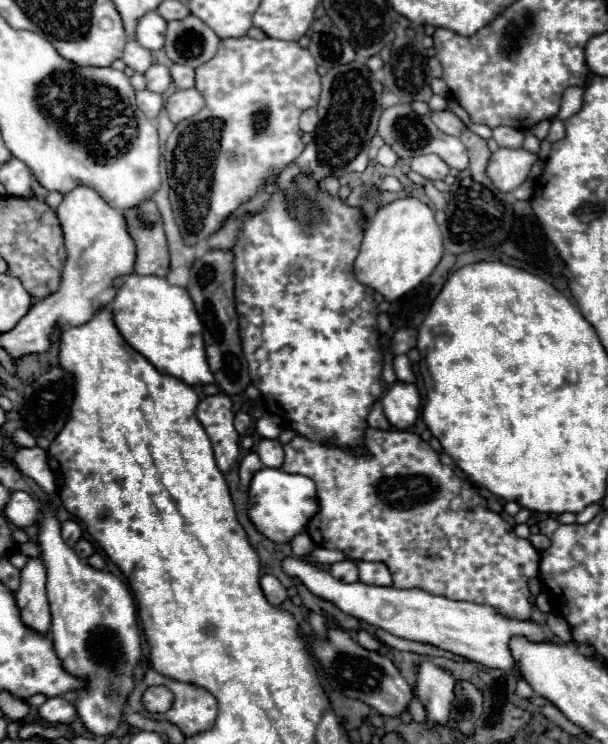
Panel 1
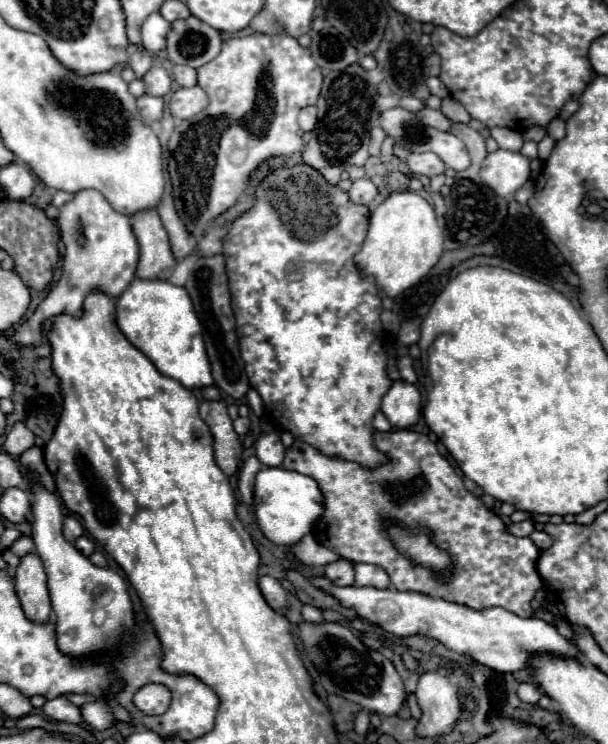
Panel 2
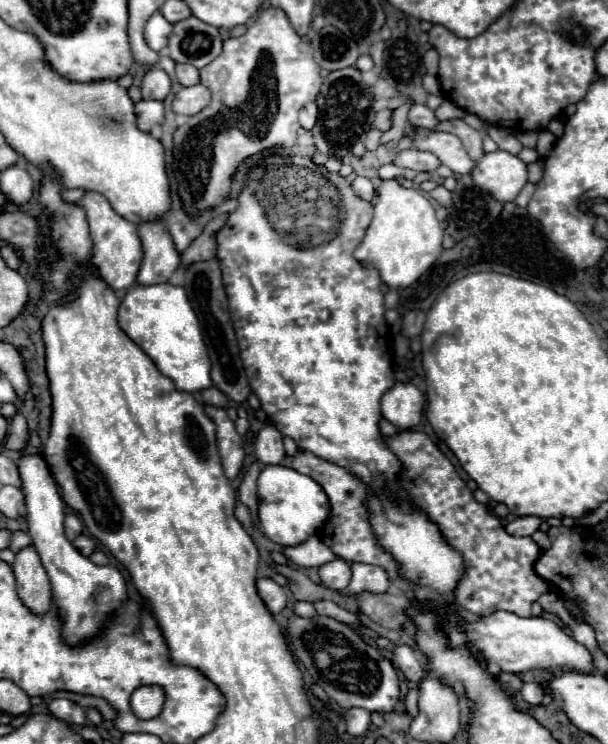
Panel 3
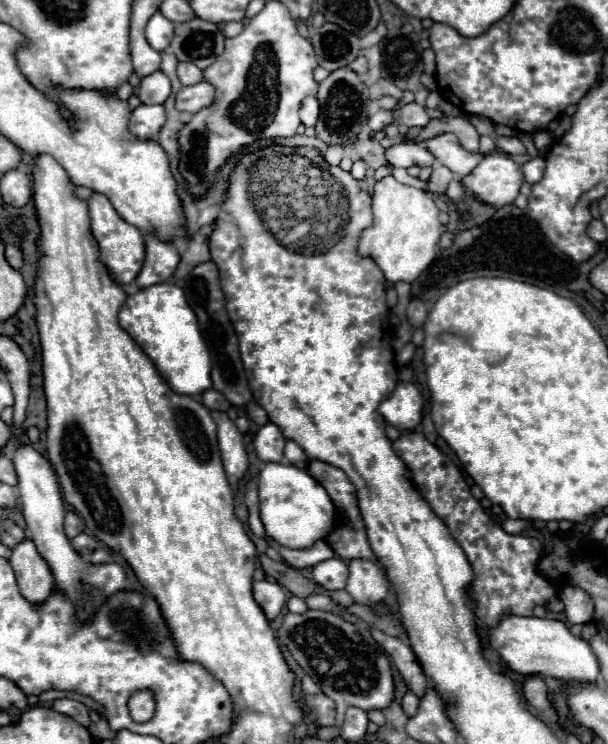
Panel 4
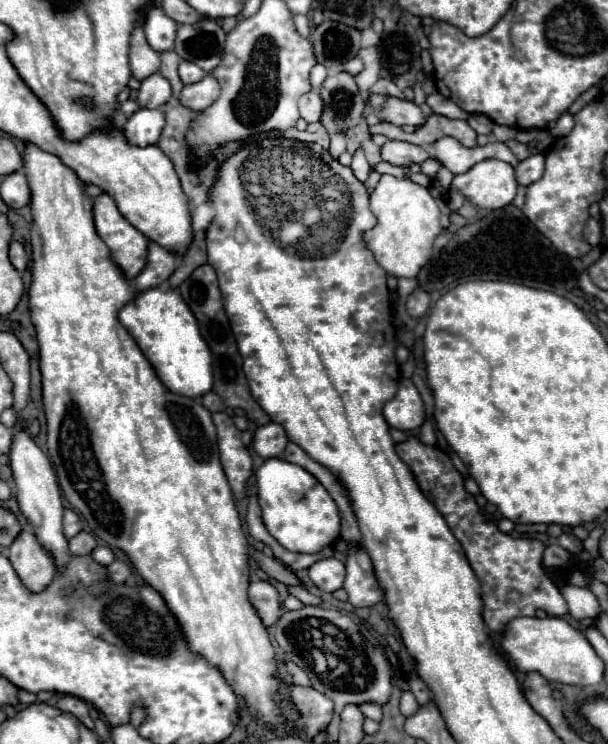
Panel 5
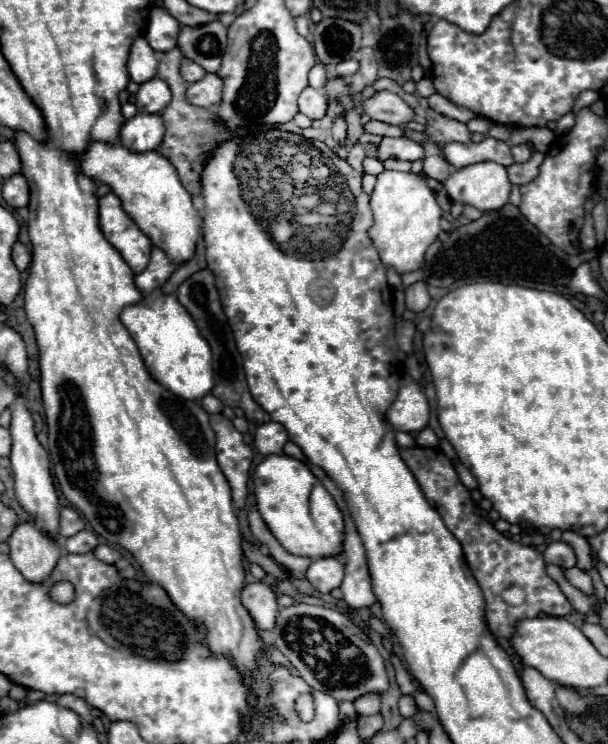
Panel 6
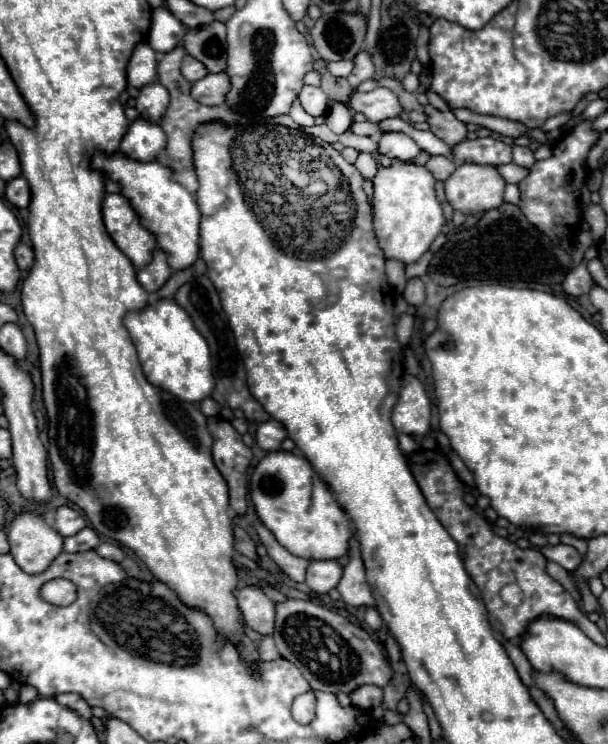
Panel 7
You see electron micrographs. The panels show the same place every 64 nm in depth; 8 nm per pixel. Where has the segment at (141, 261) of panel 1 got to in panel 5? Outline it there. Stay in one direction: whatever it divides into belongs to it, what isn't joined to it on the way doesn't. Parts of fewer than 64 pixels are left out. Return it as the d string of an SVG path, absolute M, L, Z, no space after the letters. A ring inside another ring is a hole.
M150 242L148 246L148 264L146 268L134 278L134 284L138 292L146 292L150 288L164 286L164 282L172 276L176 270L176 256L158 244Z

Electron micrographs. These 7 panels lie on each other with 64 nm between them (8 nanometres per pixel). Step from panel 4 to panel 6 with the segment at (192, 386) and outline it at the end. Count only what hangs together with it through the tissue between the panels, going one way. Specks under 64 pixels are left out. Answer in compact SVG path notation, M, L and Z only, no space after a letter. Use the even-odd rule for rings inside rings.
M158 294L156 298L146 296L142 302L128 306L120 318L134 338L150 376L160 386L184 400L204 398L212 390L212 352L208 342L200 336L192 316L174 294Z

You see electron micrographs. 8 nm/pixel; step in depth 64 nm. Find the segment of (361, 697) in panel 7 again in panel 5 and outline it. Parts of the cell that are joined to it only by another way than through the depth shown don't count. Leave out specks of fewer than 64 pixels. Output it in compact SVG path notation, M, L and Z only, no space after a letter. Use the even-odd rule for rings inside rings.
M368 702L368 704L360 704L358 708L360 708L360 712L362 712L366 718L372 718L372 720L376 720L376 722L382 720L382 708L380 708L378 704Z

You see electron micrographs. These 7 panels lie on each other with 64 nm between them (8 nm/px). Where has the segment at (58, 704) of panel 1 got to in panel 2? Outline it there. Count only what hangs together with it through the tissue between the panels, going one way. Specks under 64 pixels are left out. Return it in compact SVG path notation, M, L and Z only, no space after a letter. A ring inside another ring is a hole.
M58 696L58 698L52 698L44 704L42 708L52 720L58 720L58 722L72 722L72 724L80 724L82 722L82 714L80 714L80 708L74 706L68 698L64 696Z

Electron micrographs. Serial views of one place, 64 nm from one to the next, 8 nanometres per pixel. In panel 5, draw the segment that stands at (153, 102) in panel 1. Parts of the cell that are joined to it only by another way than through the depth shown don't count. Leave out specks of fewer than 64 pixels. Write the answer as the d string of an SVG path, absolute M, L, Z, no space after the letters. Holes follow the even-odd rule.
M138 110L126 120L122 132L128 144L150 146L158 144L162 128L164 128L164 114L160 110Z

